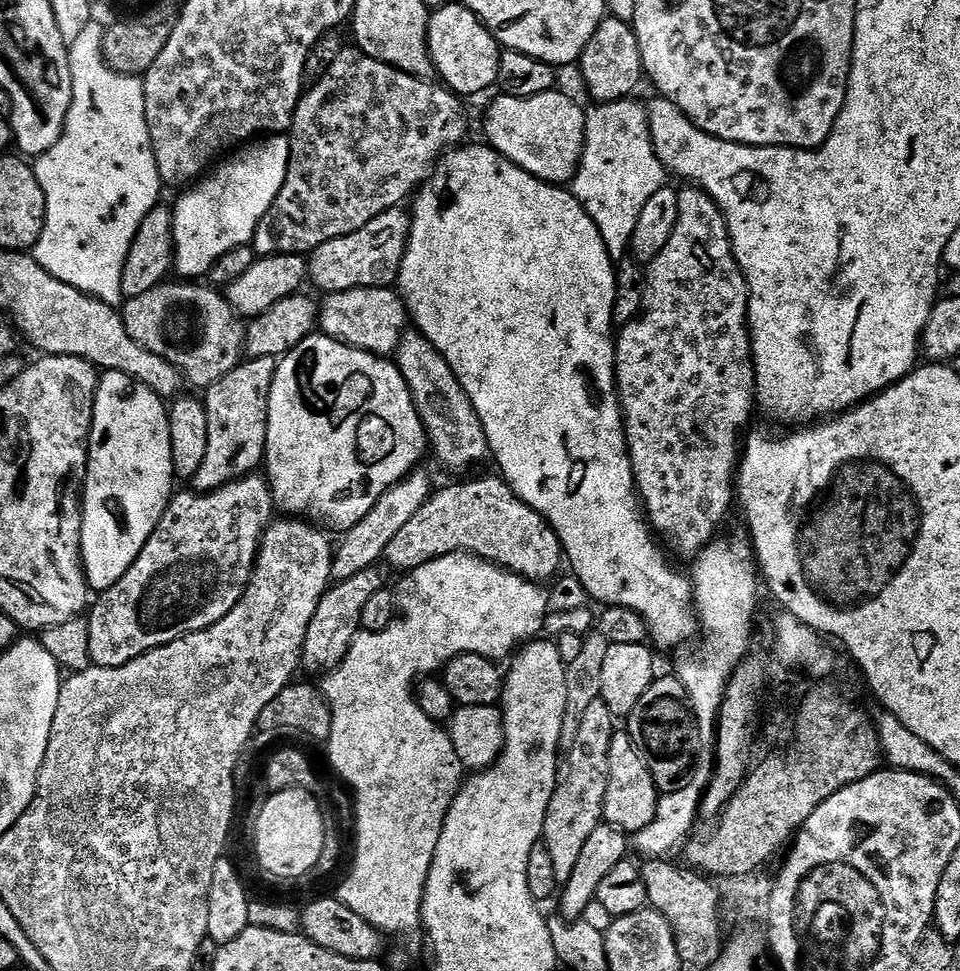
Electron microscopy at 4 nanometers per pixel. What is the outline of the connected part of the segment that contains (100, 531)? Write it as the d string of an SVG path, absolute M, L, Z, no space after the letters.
M104 372L96 391L92 411L92 433L88 439L88 470L82 485L82 530L80 555L84 558L84 576L93 593L105 592L142 554L150 534L158 526L168 501L174 495L170 422L168 408L154 390L134 378L117 372Z

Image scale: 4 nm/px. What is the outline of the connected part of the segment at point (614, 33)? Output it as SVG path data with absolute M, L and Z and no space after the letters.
M609 14L605 15L580 56L579 68L580 76L596 104L612 104L616 100L629 99L635 93L632 91L639 86L640 80L645 79L642 50L638 50L638 38L631 23L619 21Z

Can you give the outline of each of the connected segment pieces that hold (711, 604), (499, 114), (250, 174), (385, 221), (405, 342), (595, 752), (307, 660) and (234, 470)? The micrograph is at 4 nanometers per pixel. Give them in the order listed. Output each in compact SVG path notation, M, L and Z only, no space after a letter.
M740 526L729 534L728 540L717 539L708 545L699 556L695 557L696 573L691 573L692 598L698 617L699 627L702 629L704 645L697 656L684 656L676 664L674 675L686 686L686 694L690 698L690 706L694 710L696 725L700 731L700 750L696 753L696 763L690 775L672 792L663 793L658 802L658 810L654 814L654 822L646 826L646 830L635 833L634 848L644 855L644 858L664 858L676 847L679 849L693 835L692 827L696 824L696 815L702 812L704 793L712 781L712 769L716 763L716 725L720 722L720 711L724 695L728 689L728 680L736 667L745 659L744 651L752 640L752 619L756 616L756 580L758 584L758 564L754 559L752 537L747 527Z
M560 91L538 94L534 98L497 95L497 100L488 108L488 121L484 124L484 132L488 135L487 143L522 170L539 180L545 180L547 184L568 186L576 176L576 171L580 169L580 160L584 156L584 135L588 117L583 107L580 109L566 93Z
M272 134L233 151L216 166L221 168L213 167L203 179L185 191L189 192L172 208L174 268L184 275L181 277L207 277L210 266L214 266L222 254L243 244L251 245L258 222L268 213L274 198L278 198L282 182L286 182L289 162L287 135Z
M403 207L391 208L378 218L366 222L362 230L334 238L318 246L307 257L308 280L321 288L321 293L345 292L355 288L387 288L400 279L400 267L408 245L412 217Z
M406 330L401 334L394 353L394 363L408 389L414 393L415 405L422 414L420 421L424 423L430 441L430 452L436 455L437 462L452 472L464 472L489 459L486 430L482 430L482 422L466 390L462 390L446 358L442 358L442 354L428 342L423 332Z
M604 700L590 702L590 706L582 713L582 722L578 722L578 734L574 737L574 746L567 749L566 763L559 773L556 789L550 798L550 806L546 810L544 823L543 844L550 852L551 861L554 862L554 878L558 885L563 886L574 874L574 866L582 854L582 846L586 846L590 834L598 830L604 819L604 799L606 798L606 782L610 774L610 742L618 730L617 721L610 714L610 706Z
M380 566L367 568L354 578L333 583L328 591L322 594L322 602L318 602L314 618L310 618L310 630L306 630L306 642L300 659L305 673L307 671L330 673L346 658L348 652L353 651L355 644L352 643L355 642L356 635L361 635L362 632L360 623L366 601L386 586L383 571L385 572L385 569Z
M277 357L248 358L230 370L226 378L214 382L203 393L206 422L210 422L210 439L206 441L206 458L190 482L197 492L213 492L230 482L251 476L264 464L267 450L268 399L276 373Z

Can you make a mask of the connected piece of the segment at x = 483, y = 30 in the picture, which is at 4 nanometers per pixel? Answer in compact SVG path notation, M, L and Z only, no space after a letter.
M450 2L429 15L428 45L439 79L457 96L476 96L496 84L501 45L492 37L492 31L463 3Z

